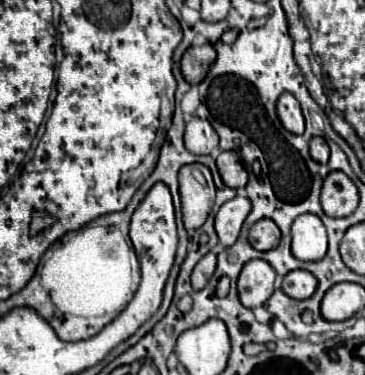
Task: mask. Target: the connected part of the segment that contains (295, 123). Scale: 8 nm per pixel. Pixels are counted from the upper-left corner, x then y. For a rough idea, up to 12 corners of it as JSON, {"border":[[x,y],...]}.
{"border":[[290,92],[278,98],[276,112],[292,134],[304,132],[298,100]]}

